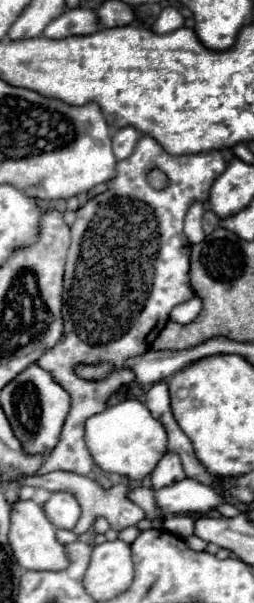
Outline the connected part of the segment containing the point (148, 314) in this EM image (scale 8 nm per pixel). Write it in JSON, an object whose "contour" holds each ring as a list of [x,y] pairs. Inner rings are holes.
{"contour":[[[141,136],[139,142],[137,142],[137,146],[135,146],[135,150],[133,150],[133,154],[131,154],[129,158],[117,162],[117,176],[123,176],[123,196],[117,196],[113,190],[105,190],[103,194],[91,198],[85,206],[81,206],[81,208],[77,210],[75,224],[71,226],[71,246],[69,246],[69,252],[67,252],[67,264],[65,264],[65,276],[63,276],[63,278],[65,278],[65,280],[63,280],[63,310],[61,310],[61,312],[63,312],[63,338],[61,338],[61,340],[51,348],[51,350],[47,350],[47,352],[37,360],[37,366],[41,366],[43,370],[47,370],[47,372],[53,376],[53,380],[55,380],[55,382],[57,382],[57,384],[59,384],[59,386],[61,386],[69,396],[71,396],[71,410],[69,410],[69,414],[67,414],[67,420],[65,420],[63,432],[61,432],[61,440],[59,440],[59,444],[53,448],[53,452],[49,454],[49,458],[47,458],[47,460],[41,464],[41,468],[35,472],[37,476],[41,476],[41,474],[49,474],[49,472],[55,472],[55,470],[75,472],[75,474],[91,474],[91,470],[93,470],[93,458],[91,458],[91,454],[89,454],[89,450],[87,450],[87,446],[85,446],[85,438],[83,438],[83,432],[85,432],[85,420],[87,420],[89,416],[93,416],[93,414],[105,410],[105,402],[107,402],[107,398],[109,398],[109,396],[119,388],[119,386],[129,384],[129,382],[135,380],[135,376],[133,376],[127,368],[123,368],[123,362],[125,362],[129,356],[137,356],[137,354],[145,352],[145,350],[153,344],[153,340],[157,338],[157,334],[159,334],[161,328],[165,326],[165,322],[167,322],[167,318],[169,318],[169,312],[171,312],[177,304],[187,302],[187,300],[191,300],[191,298],[197,296],[197,294],[193,292],[193,288],[191,288],[189,279],[191,244],[187,242],[187,238],[185,238],[185,234],[183,234],[183,218],[185,218],[185,212],[187,212],[187,208],[189,208],[191,202],[195,202],[195,200],[205,202],[205,200],[209,198],[209,188],[211,188],[211,184],[215,182],[215,178],[217,178],[221,172],[225,172],[225,166],[227,166],[227,164],[225,164],[225,158],[223,158],[223,154],[217,152],[217,150],[207,152],[207,154],[171,156],[171,154],[167,154],[167,152],[163,150],[163,146],[161,146],[155,138],[151,138],[151,136]],[[155,166],[157,166],[159,170],[163,170],[163,172],[169,176],[169,186],[167,186],[165,190],[153,190],[153,188],[149,186],[149,182],[147,182],[147,172],[149,172],[151,168],[155,168]],[[83,282],[85,282],[85,286],[83,286],[81,294],[79,294],[79,296],[73,296],[75,286],[77,286],[77,284],[83,284]],[[81,362],[87,362],[87,364],[93,364],[93,362],[111,362],[111,364],[117,366],[117,372],[111,374],[109,378],[101,380],[101,382],[87,382],[87,380],[77,378],[75,372],[73,372],[73,368],[75,368],[77,364],[81,364]]]}

